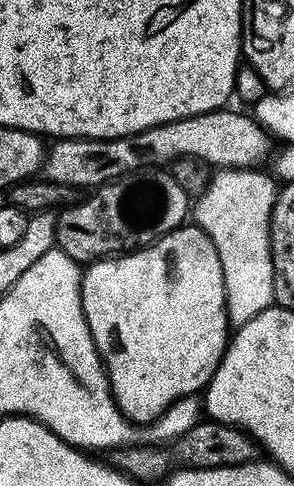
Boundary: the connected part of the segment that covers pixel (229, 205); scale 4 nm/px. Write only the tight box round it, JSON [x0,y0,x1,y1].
[192,169,278,329]

